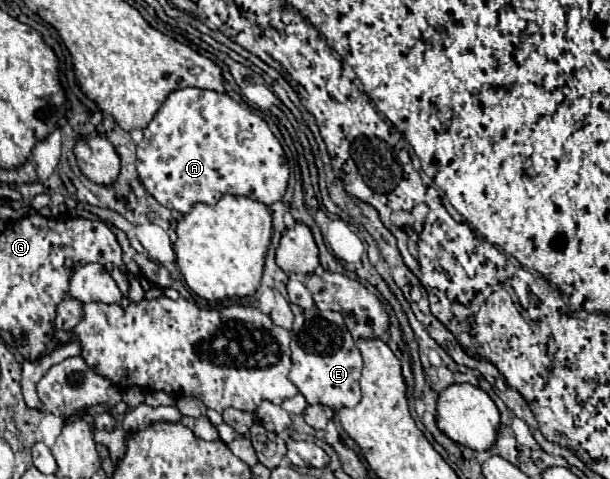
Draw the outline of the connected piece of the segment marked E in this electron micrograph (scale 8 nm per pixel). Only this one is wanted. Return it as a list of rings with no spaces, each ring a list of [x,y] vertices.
[[[313,307],[295,315],[291,331],[291,359],[293,367],[289,379],[311,405],[321,403],[339,411],[343,407],[355,407],[361,401],[359,377],[363,361],[341,313]]]

